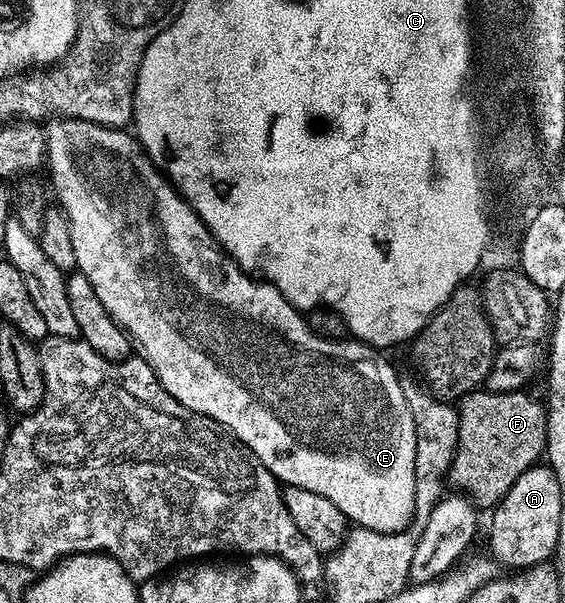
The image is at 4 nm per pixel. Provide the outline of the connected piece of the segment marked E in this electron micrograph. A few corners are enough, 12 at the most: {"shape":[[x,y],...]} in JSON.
{"shape":[[46,130],[158,383],[355,527],[415,517],[385,353],[241,270],[142,143]]}

